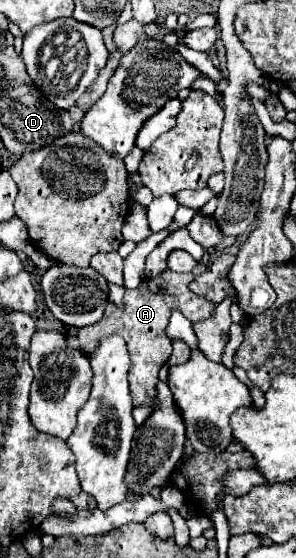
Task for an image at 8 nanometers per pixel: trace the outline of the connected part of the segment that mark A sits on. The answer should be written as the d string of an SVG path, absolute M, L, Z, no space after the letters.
M165 269L157 277L143 279L141 285L133 291L125 291L125 307L117 307L115 303L107 301L105 315L95 325L89 325L85 329L79 329L79 347L83 353L93 353L99 339L107 335L121 335L127 343L129 355L131 355L131 369L129 369L129 389L133 397L133 405L157 405L157 383L159 383L159 369L167 363L167 359L173 353L173 343L165 335L165 327L169 323L169 315L177 309L181 311L191 323L199 323L205 319L211 319L215 313L215 303L195 295L189 289L189 283L195 279L193 273L175 273L171 269Z

